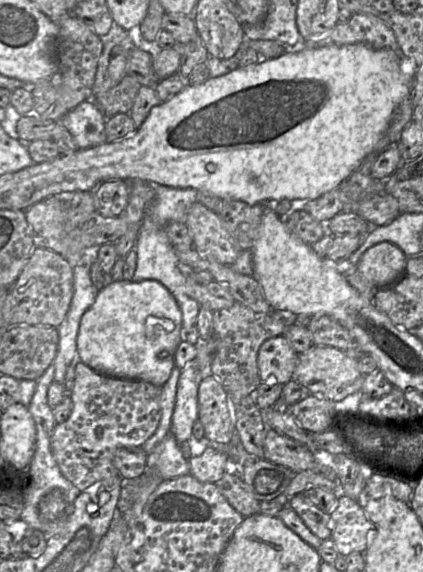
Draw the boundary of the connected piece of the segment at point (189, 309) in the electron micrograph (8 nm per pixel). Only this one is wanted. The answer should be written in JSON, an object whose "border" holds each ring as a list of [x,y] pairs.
{"border":[[[160,184],[153,185],[155,197],[144,215],[134,246],[137,254],[137,261],[136,270],[131,281],[139,282],[147,279],[155,280],[160,282],[170,291],[182,312],[180,336],[182,341],[186,341],[187,329],[196,325],[200,305],[186,293],[186,279],[179,268],[180,261],[168,238],[165,226],[172,221],[186,223],[189,207],[195,202],[198,202],[198,191],[191,188],[180,189]]]}

